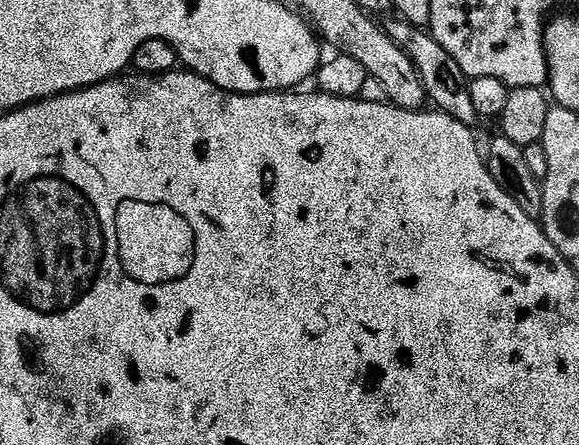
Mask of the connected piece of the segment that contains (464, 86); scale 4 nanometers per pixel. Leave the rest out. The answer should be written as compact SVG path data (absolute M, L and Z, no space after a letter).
M401 18L393 19L385 21L385 30L392 38L392 42L396 42L396 46L400 46L400 50L404 50L408 58L412 58L420 74L420 82L424 82L427 101L437 111L448 113L462 124L477 125L480 117L472 106L470 80L464 74L464 70L456 66L456 58L452 58L452 54L448 54L448 50L444 50L444 46L440 46L440 42L436 42L436 38L431 36L426 28L417 28Z

